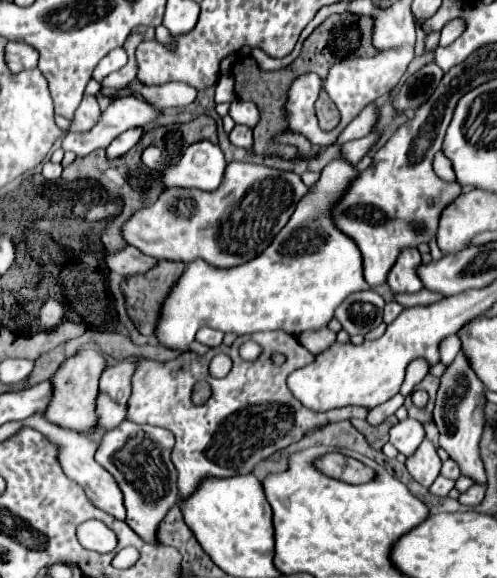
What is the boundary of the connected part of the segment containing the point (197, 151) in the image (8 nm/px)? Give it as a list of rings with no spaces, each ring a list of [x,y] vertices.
[[[198,141],[198,143],[190,145],[176,161],[166,161],[158,147],[148,147],[142,153],[142,161],[150,169],[154,169],[162,175],[162,183],[166,187],[196,187],[196,189],[202,189],[202,191],[218,189],[218,185],[222,183],[222,173],[226,169],[226,161],[224,161],[220,147],[210,143],[210,141]]]

